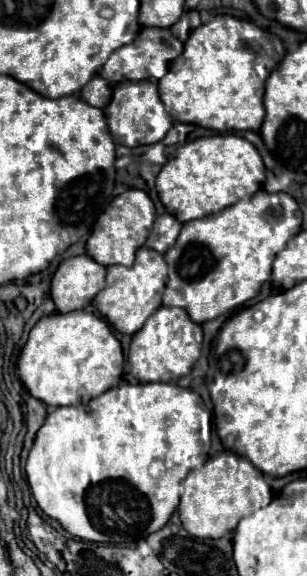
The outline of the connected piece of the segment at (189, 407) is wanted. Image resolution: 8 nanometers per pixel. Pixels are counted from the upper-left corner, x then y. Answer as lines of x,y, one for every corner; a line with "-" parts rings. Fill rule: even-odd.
126,383
108,389
92,399
88,405
56,407
48,413
40,433
36,433
34,447
26,461
26,479
38,507
56,519
66,533
94,543
126,545
146,539
150,533
162,529
182,493
182,481
192,469
216,457
210,455
212,413
200,395
176,383
-
154,459
164,461
166,473
152,477
148,473

